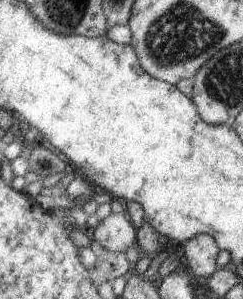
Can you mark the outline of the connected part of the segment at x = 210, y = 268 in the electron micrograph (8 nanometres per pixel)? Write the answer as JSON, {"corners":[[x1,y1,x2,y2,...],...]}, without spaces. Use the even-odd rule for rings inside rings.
{"corners":[[209,234,198,235,192,240,182,243,179,248,194,275,209,279,218,269,216,259,221,248,217,240]]}

